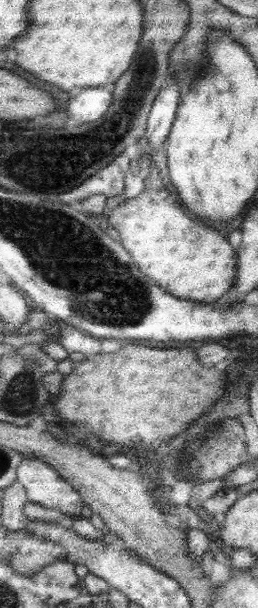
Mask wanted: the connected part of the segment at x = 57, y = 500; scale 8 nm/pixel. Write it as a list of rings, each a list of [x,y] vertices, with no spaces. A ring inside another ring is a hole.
[[[24,457],[16,472],[16,483],[26,490],[27,501],[59,510],[72,518],[85,505],[80,494],[47,463]]]

